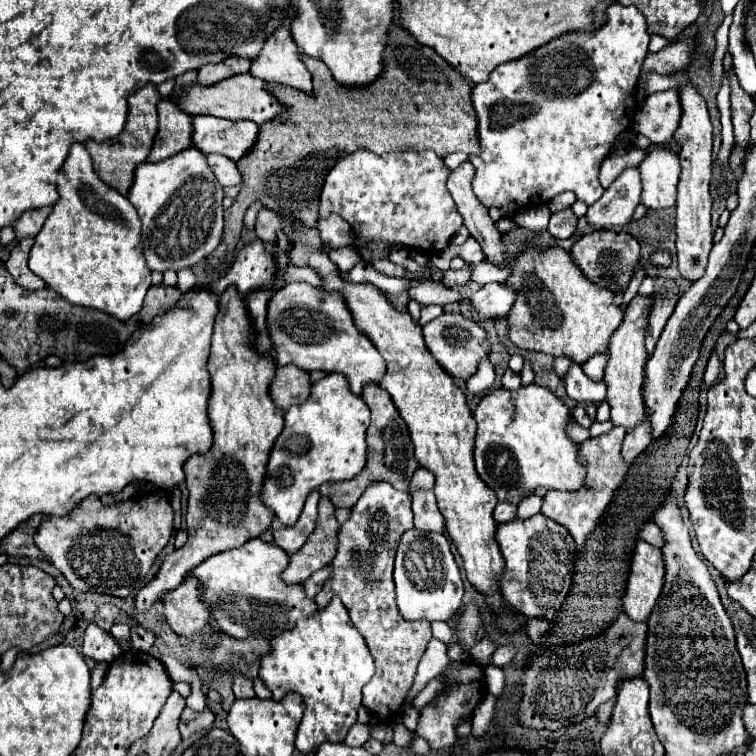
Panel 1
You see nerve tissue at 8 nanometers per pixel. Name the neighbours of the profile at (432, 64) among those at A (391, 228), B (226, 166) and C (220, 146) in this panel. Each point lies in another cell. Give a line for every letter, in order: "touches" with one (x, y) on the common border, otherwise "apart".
A: touches (374, 153)
B: touches (239, 172)
C: touches (246, 153)

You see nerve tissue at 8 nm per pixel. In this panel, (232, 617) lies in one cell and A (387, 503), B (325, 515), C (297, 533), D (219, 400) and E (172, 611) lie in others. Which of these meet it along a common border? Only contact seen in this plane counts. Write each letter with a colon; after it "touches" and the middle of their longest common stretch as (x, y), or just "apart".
A: touches (316, 603)
B: touches (284, 570)
C: touches (281, 547)
D: touches (222, 552)
E: touches (201, 595)

